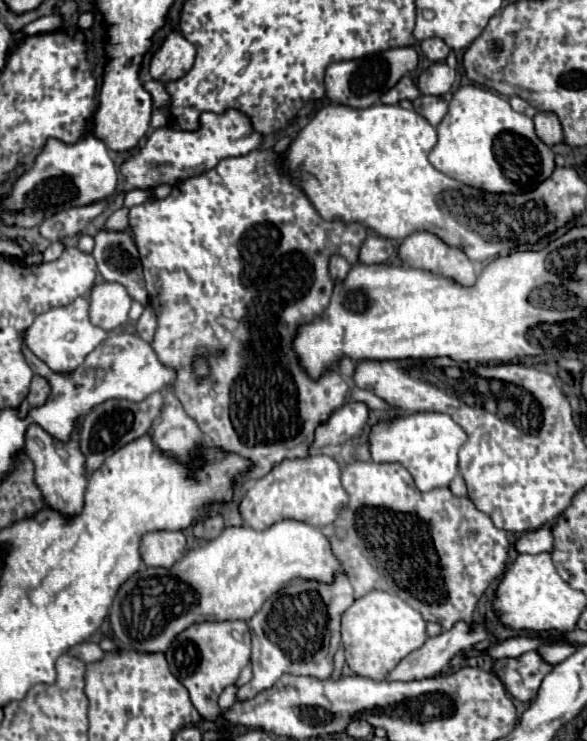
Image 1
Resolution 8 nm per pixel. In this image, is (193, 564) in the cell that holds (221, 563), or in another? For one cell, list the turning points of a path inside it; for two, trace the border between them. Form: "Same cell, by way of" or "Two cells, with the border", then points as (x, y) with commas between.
Same cell, by way of (207, 565)

